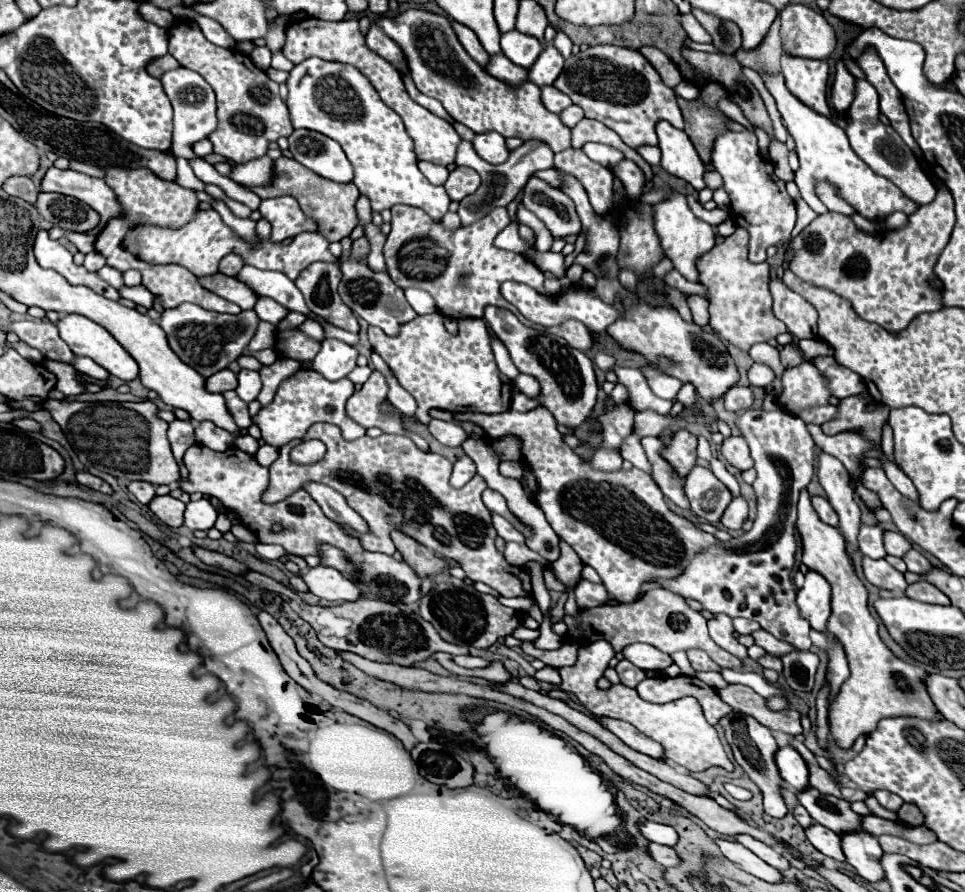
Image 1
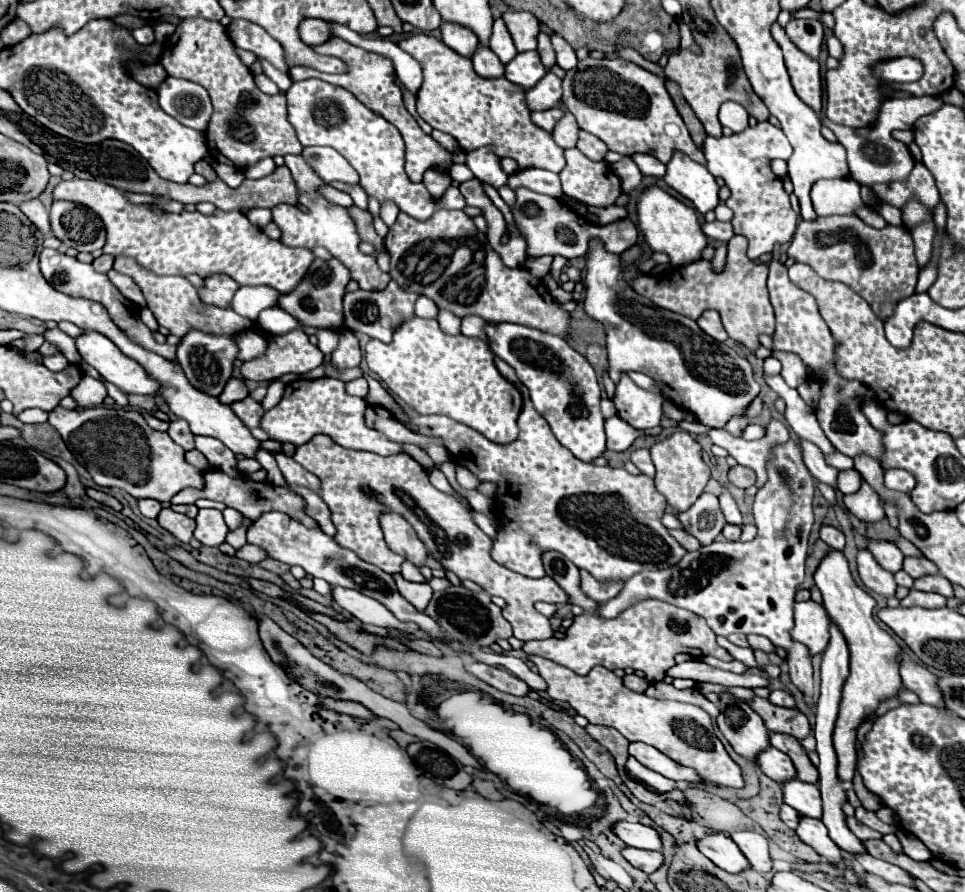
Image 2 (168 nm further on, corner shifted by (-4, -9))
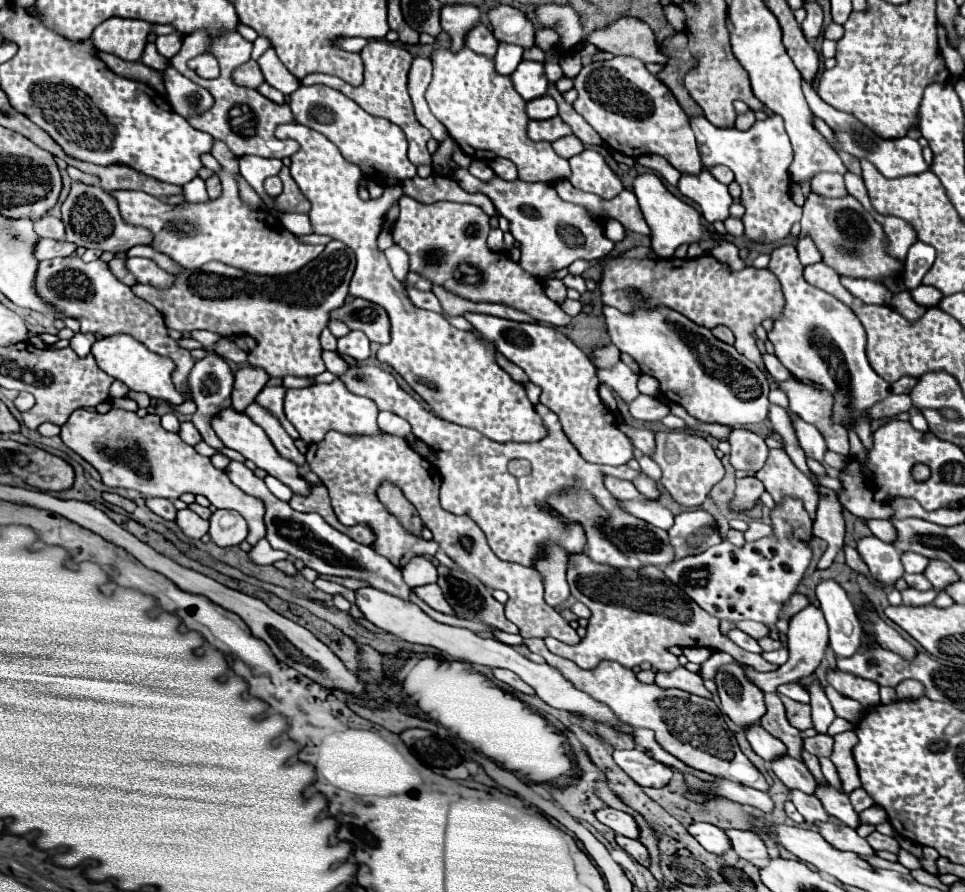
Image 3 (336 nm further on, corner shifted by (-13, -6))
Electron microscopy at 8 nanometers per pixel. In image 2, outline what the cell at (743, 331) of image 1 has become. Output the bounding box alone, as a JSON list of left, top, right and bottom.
[631,235,775,353]

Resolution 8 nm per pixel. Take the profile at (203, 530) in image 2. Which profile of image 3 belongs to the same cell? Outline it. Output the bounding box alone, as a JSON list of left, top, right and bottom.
[210,510,248,546]

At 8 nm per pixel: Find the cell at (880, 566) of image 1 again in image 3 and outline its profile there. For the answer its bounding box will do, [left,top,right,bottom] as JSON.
[856,536,904,586]

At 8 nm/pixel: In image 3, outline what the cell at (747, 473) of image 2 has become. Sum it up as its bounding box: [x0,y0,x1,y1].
[728,476,764,512]

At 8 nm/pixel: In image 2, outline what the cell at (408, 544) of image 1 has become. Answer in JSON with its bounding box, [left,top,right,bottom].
[381,513,429,567]

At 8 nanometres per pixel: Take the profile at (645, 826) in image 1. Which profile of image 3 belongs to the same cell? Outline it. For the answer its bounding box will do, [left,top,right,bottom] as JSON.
[596,808,638,838]

